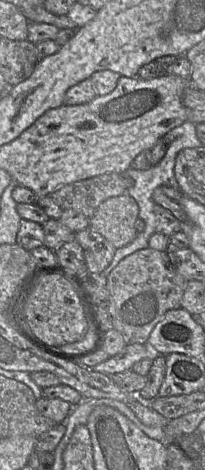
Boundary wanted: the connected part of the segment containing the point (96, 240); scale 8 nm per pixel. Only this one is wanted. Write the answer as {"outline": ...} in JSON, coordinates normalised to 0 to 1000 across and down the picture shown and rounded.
{"outline":[[[439,481],[376,494],[366,511],[410,534],[429,577],[498,581],[541,560],[566,528]]]}

